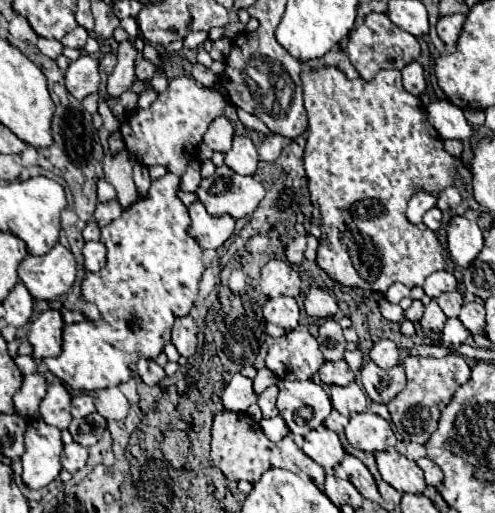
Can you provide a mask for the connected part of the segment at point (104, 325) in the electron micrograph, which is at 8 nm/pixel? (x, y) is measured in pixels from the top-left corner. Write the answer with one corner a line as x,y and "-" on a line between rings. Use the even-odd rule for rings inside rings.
166,173
152,181
148,193
142,197
142,203
160,215
134,215
134,205
130,205
122,211
120,219
102,227
100,241
106,245
106,265
100,271
87,272
81,284
84,299
98,307
102,319
66,325
62,353
58,357
34,359
18,355
16,365
24,375
34,373
44,363
72,389
100,391
128,381
130,363
138,361
138,357
154,359
164,349
170,341
174,319
188,315
194,307
198,283
206,269
204,249
188,235
190,219
184,203
178,199
178,189
180,177
-
146,269
148,281
144,281

